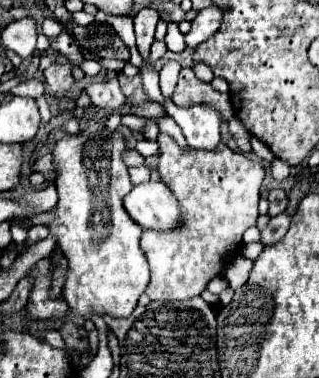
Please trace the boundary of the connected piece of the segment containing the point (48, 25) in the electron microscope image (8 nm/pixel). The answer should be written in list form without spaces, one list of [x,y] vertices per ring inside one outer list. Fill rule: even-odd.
[[[45,19],[45,21],[43,21],[43,35],[49,39],[49,47],[47,50],[58,53],[58,49],[53,44],[53,39],[55,39],[61,31],[63,31],[63,29],[61,29],[61,23],[57,23],[55,19]]]

